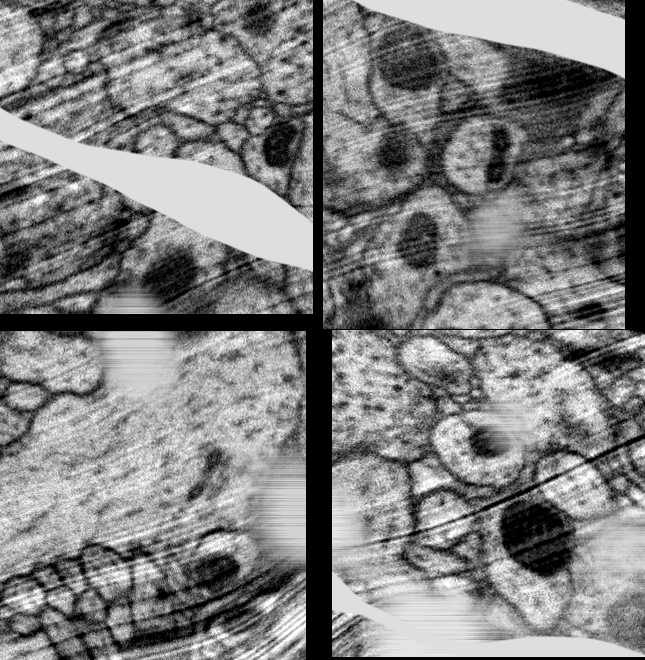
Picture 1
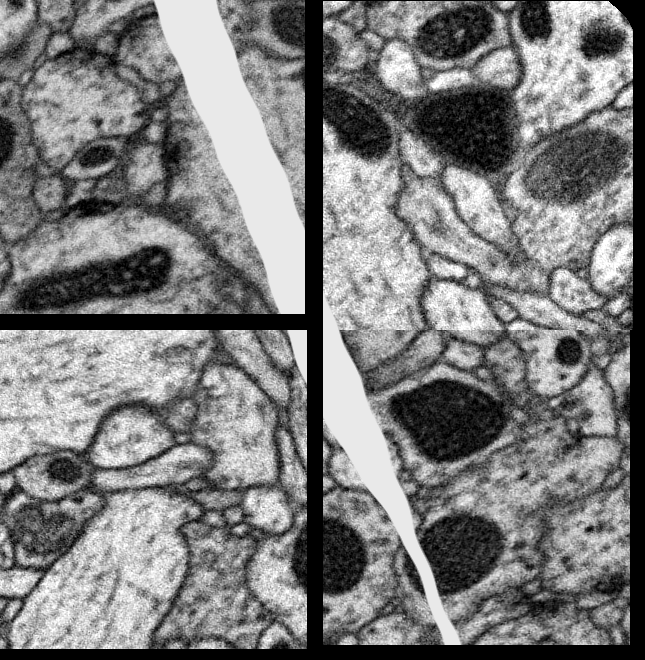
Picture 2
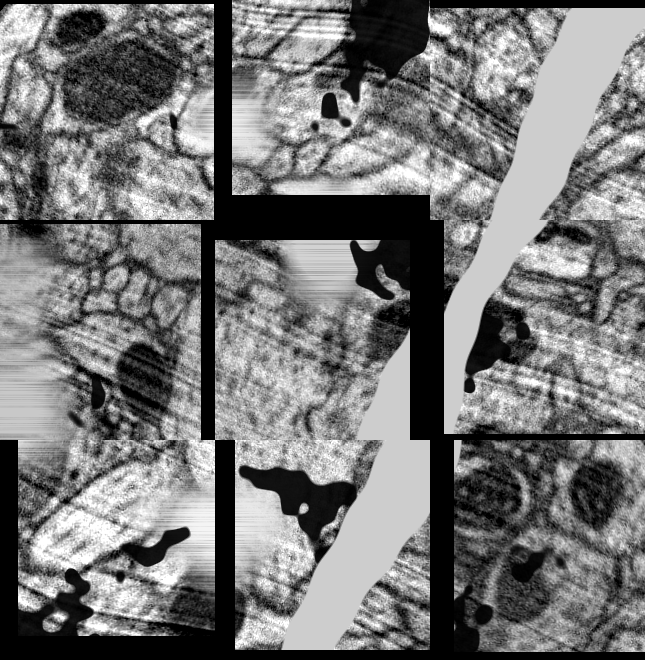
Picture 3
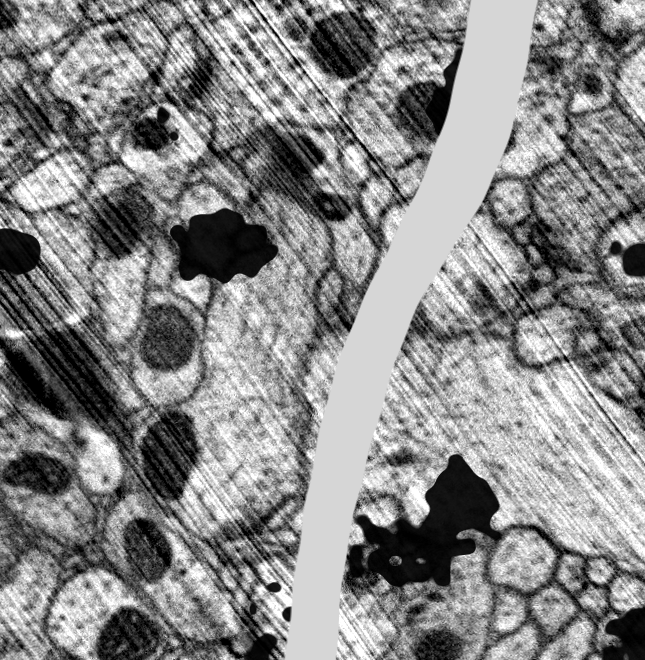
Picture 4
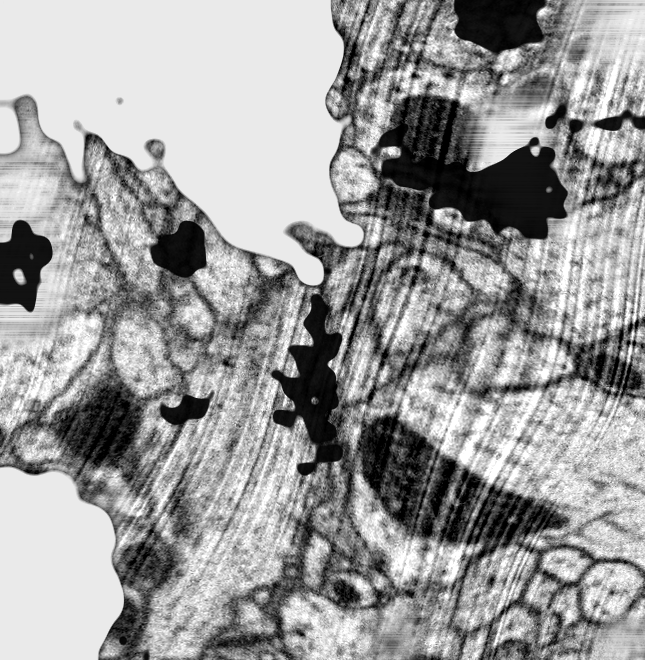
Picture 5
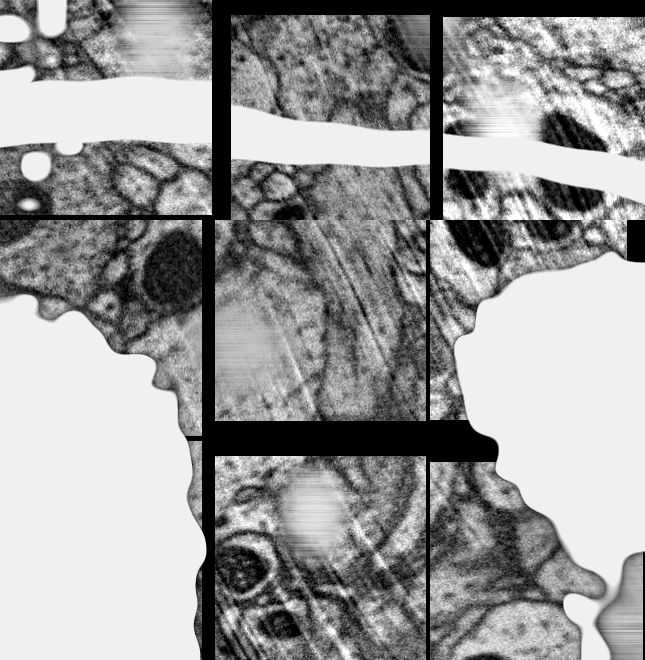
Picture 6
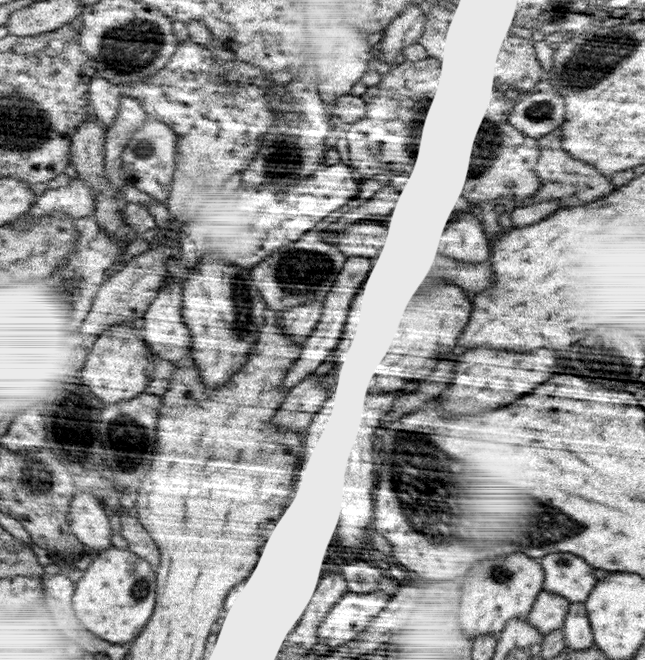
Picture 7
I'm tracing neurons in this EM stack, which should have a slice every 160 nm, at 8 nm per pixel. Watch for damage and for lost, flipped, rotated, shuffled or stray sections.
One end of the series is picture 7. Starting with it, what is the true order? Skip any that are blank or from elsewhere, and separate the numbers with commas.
7, 5, 2, 4, 1, 6, 3

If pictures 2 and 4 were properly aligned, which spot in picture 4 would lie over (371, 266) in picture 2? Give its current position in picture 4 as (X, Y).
(244, 345)

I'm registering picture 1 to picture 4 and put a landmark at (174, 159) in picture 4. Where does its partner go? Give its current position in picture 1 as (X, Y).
(477, 469)

